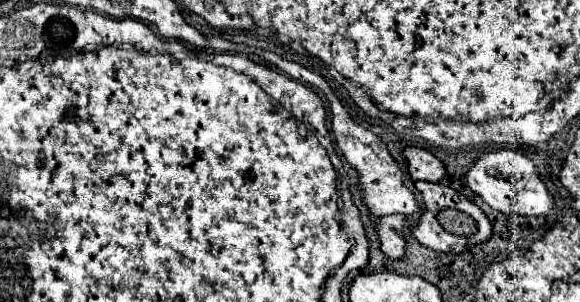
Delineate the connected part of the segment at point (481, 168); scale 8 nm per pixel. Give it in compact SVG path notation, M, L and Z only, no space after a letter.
M511 148L481 154L465 172L465 184L493 210L503 214L515 212L523 216L541 216L553 208L553 196L547 194L547 188L541 182L535 164Z

